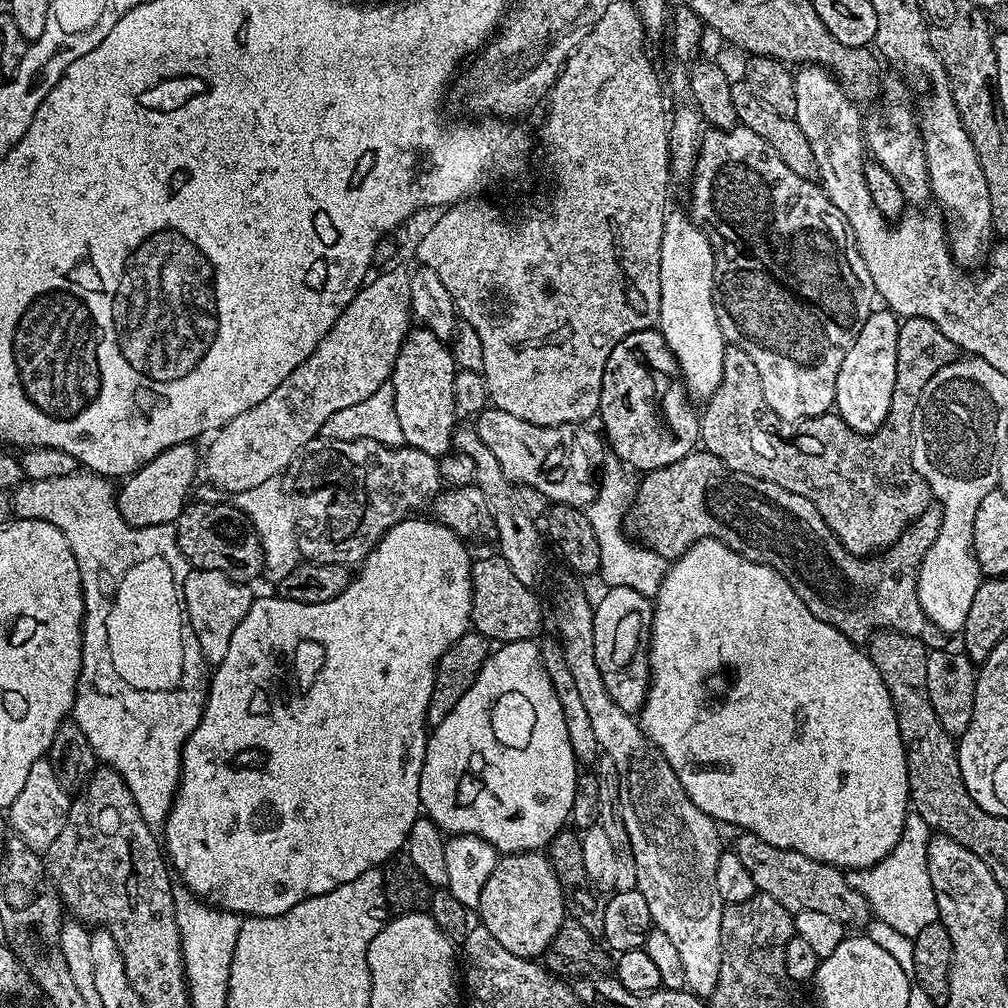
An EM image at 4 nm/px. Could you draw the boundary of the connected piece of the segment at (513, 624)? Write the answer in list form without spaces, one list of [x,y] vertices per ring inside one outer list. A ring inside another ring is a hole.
[[[498,554],[472,561],[472,622],[471,627],[481,632],[489,642],[530,640],[540,635],[544,612],[540,600],[529,585],[518,582],[514,570]]]

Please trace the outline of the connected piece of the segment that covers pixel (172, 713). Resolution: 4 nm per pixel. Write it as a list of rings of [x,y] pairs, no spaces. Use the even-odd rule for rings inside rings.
[[[73,470],[70,474],[66,474],[66,478],[28,480],[11,493],[12,510],[19,519],[45,520],[58,526],[58,530],[62,530],[62,534],[66,534],[66,538],[74,550],[84,595],[84,626],[82,628],[80,677],[76,683],[76,701],[72,704],[71,715],[76,724],[82,726],[82,734],[86,734],[86,742],[90,742],[97,761],[101,765],[114,769],[126,782],[126,786],[130,786],[130,794],[134,794],[134,802],[138,802],[138,810],[142,810],[142,818],[145,822],[153,826],[160,826],[167,820],[168,811],[172,808],[172,802],[176,798],[176,789],[180,787],[180,757],[184,755],[184,743],[188,741],[204,713],[209,681],[206,679],[206,672],[204,676],[206,665],[200,653],[196,635],[190,631],[188,617],[184,611],[184,577],[189,571],[190,565],[180,552],[176,541],[175,523],[142,526],[141,528],[130,526],[124,515],[120,513],[120,506],[114,495],[114,484],[113,488],[112,484],[111,479],[97,476],[95,472],[87,470]]]

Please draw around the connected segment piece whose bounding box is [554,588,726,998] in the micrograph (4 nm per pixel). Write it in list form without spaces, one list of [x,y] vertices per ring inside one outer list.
[[[568,588],[564,592],[561,604],[556,608],[556,631],[561,646],[564,648],[567,667],[575,679],[575,688],[582,698],[584,709],[591,721],[591,729],[597,738],[601,753],[616,767],[616,776],[620,779],[620,808],[618,815],[630,838],[630,846],[636,863],[634,887],[646,898],[646,906],[650,906],[653,925],[678,950],[682,966],[686,969],[687,991],[701,998],[711,997],[718,986],[718,970],[722,966],[722,914],[726,907],[724,899],[718,894],[718,882],[714,882],[714,874],[718,870],[718,858],[722,851],[720,832],[717,821],[710,819],[705,812],[698,810],[694,802],[686,794],[682,782],[678,782],[678,774],[666,762],[662,750],[658,750],[645,732],[640,729],[637,717],[631,712],[622,710],[618,702],[606,690],[602,680],[602,670],[598,670],[594,654],[594,612],[593,605],[588,604],[584,592],[580,588]]]

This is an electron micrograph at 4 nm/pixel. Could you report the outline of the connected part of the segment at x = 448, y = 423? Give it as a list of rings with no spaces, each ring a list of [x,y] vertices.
[[[416,326],[400,346],[390,385],[404,444],[434,457],[453,451],[452,434],[458,427],[454,378],[458,367],[453,350],[425,326]]]

